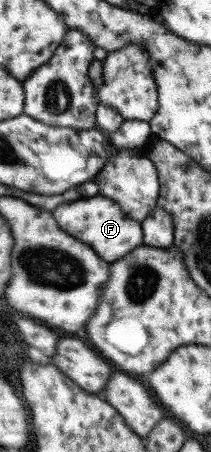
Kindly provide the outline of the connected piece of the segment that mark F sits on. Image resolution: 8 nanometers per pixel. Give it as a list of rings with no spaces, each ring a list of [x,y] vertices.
[[[92,195],[88,200],[60,204],[52,210],[58,226],[70,236],[88,245],[102,260],[114,262],[138,247],[141,242],[141,224],[128,216],[113,200],[102,195]]]

